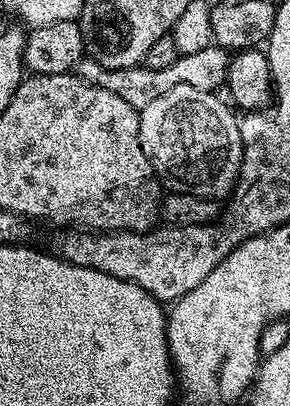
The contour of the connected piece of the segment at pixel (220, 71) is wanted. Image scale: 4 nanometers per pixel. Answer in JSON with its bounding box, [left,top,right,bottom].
[78,46,229,110]

